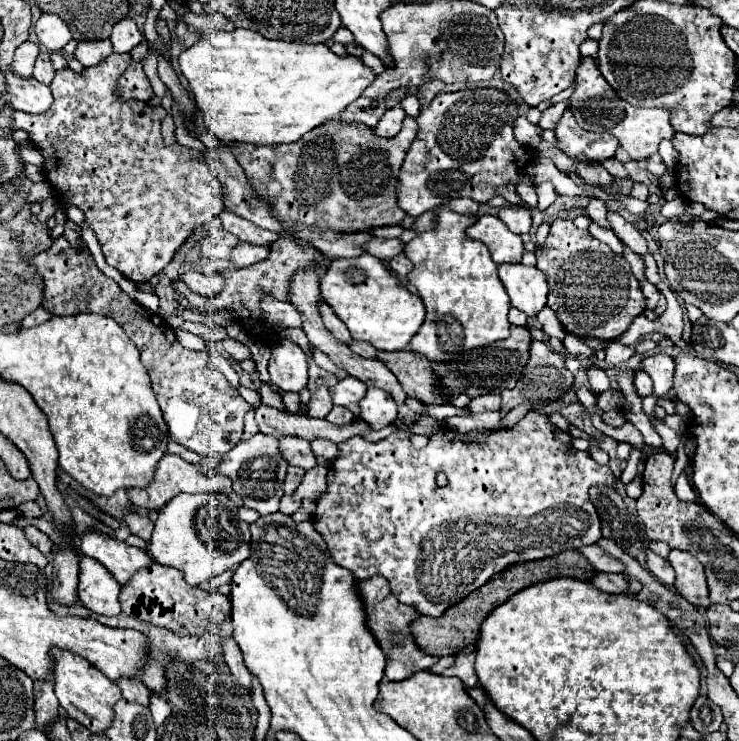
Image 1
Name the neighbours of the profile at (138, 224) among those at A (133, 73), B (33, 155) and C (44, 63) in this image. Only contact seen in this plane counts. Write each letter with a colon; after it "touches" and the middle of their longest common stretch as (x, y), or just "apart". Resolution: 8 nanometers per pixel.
A: touches (119, 93)
B: touches (41, 154)
C: touches (53, 77)

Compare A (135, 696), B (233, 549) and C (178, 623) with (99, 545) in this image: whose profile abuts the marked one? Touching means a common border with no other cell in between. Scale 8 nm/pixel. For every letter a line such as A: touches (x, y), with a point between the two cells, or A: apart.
A: apart
B: touches (150, 555)
C: touches (135, 573)

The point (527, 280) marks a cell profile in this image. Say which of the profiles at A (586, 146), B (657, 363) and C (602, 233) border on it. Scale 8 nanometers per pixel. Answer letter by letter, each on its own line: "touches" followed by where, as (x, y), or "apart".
A: apart
B: apart
C: apart

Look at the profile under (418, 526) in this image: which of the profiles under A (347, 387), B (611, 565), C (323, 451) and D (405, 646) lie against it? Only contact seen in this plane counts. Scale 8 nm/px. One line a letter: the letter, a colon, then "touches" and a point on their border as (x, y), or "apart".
A: apart
B: touches (587, 545)
C: touches (336, 456)
D: touches (391, 591)

